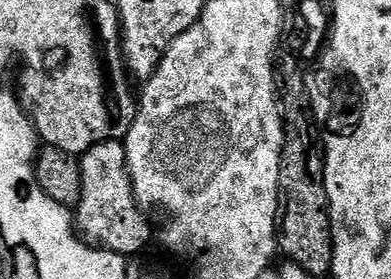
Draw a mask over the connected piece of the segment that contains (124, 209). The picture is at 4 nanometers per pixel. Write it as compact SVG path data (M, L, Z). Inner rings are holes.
M110 139L101 145L93 145L81 157L81 197L78 207L74 208L73 219L77 224L77 231L86 242L102 247L105 251L112 251L124 257L139 257L147 247L147 242L153 239L151 227L147 224L144 208L135 200L135 191L131 188L131 178L127 172L127 149L118 139Z

